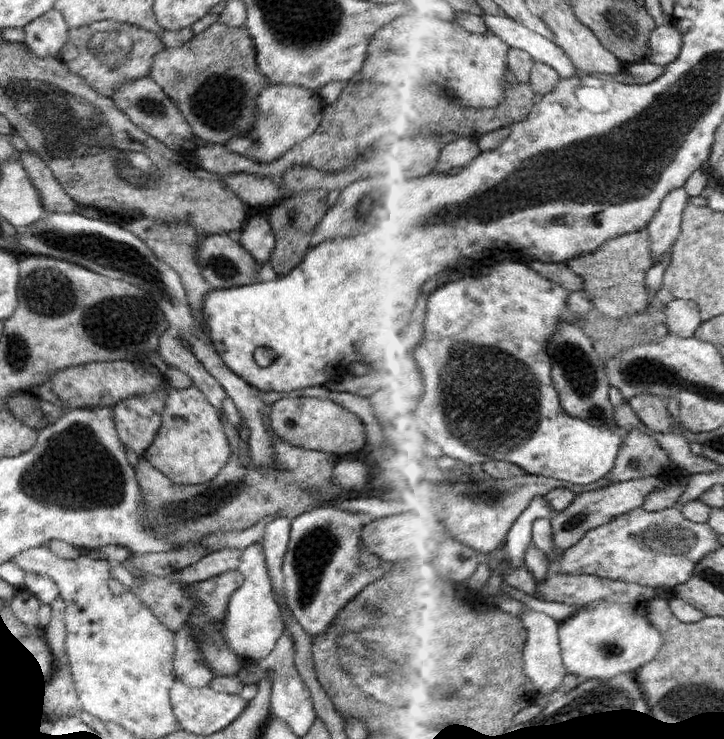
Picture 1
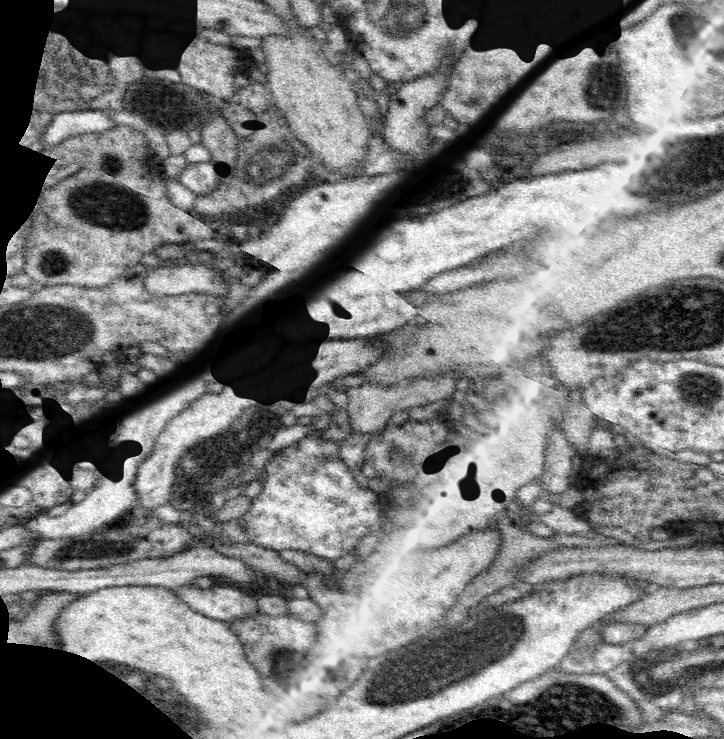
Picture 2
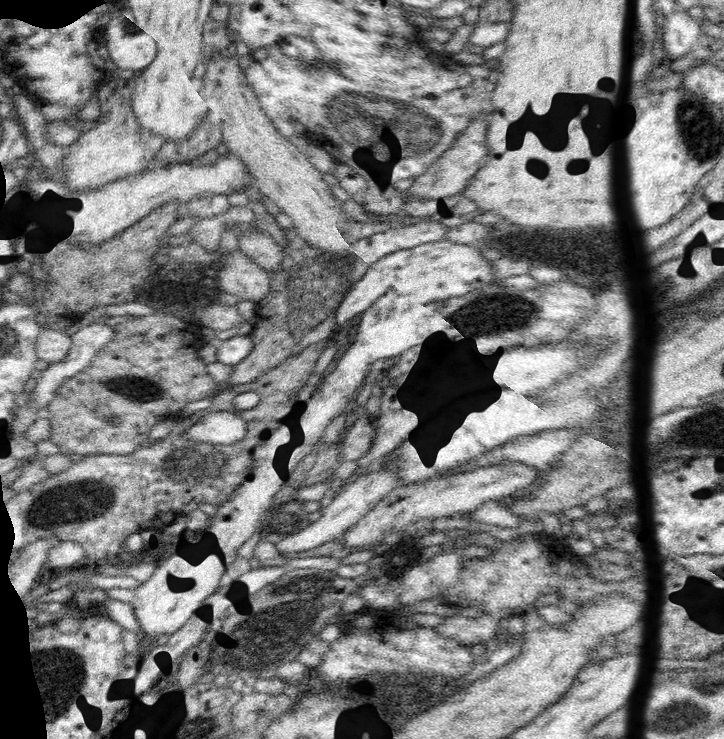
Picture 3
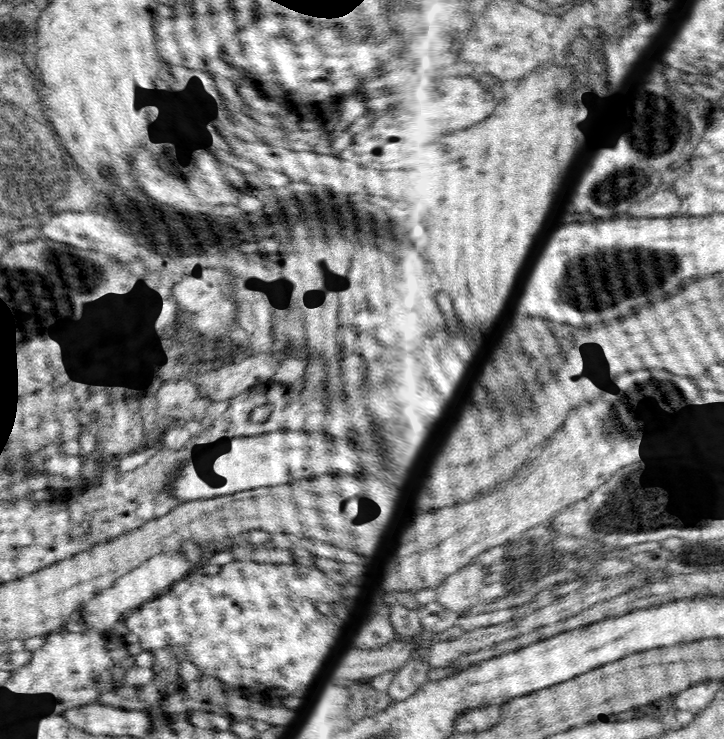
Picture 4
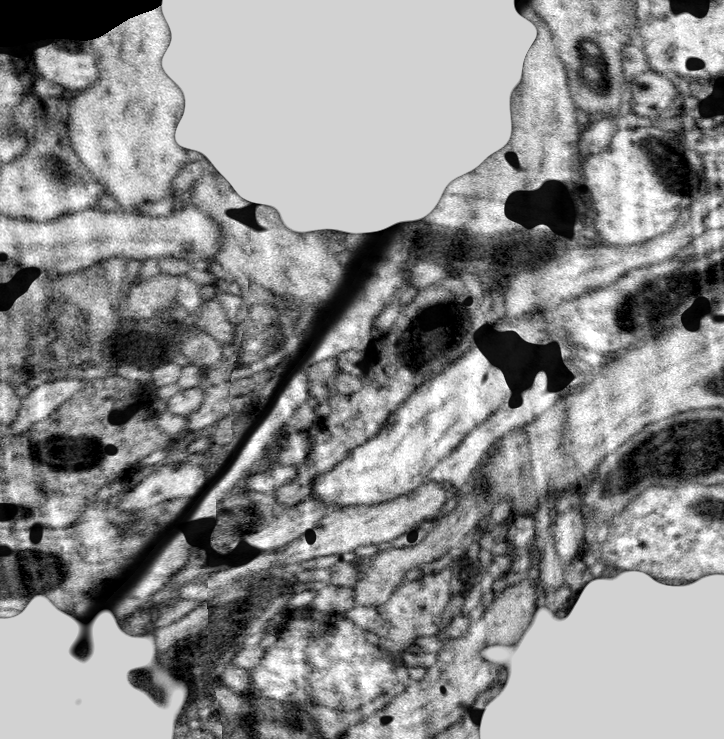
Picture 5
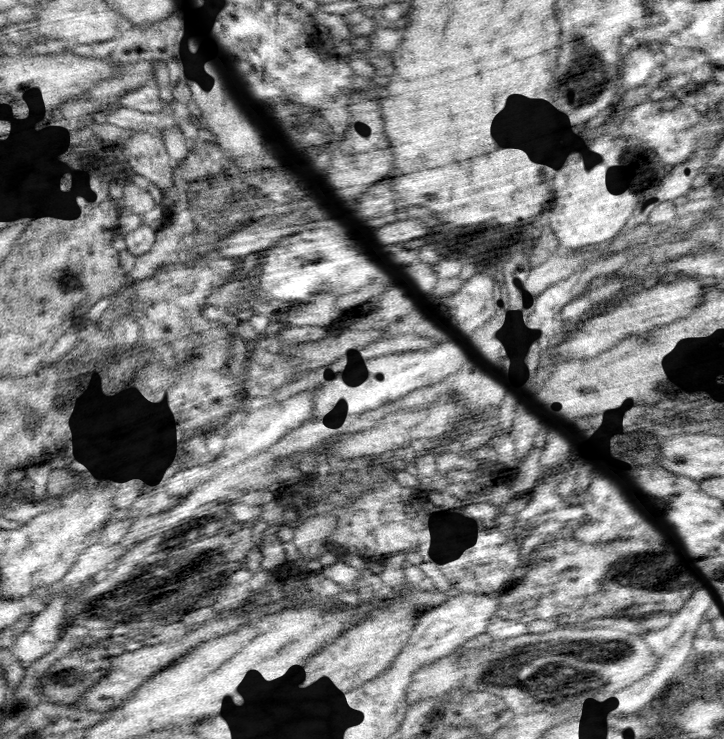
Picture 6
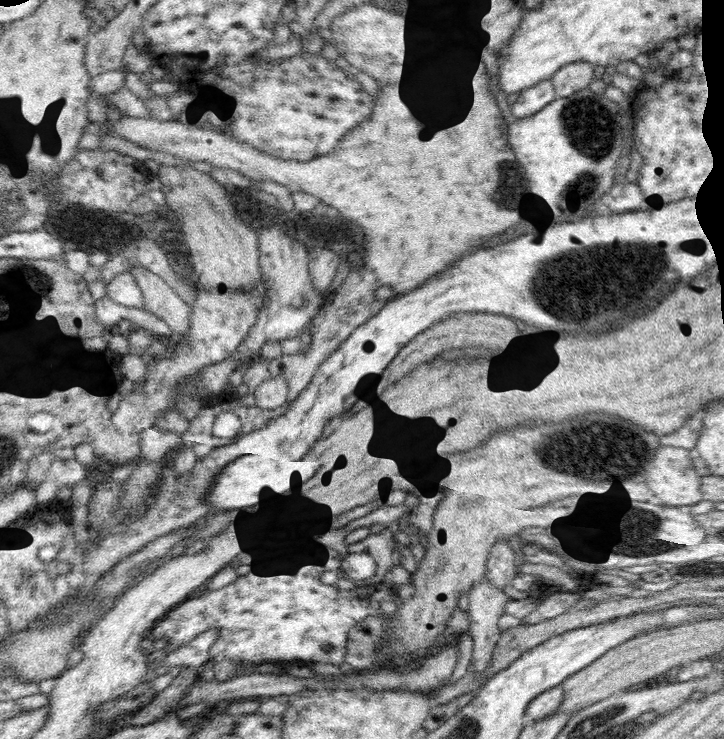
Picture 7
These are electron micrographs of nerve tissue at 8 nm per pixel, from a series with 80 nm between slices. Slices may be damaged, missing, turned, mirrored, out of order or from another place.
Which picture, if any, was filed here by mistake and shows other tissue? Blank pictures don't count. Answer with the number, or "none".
1

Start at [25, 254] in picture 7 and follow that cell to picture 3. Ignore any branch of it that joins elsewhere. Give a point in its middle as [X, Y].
[88, 340]

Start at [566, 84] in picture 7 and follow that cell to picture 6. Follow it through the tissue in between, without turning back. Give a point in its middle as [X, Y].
[639, 62]

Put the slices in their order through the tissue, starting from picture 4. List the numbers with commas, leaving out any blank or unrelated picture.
4, 7, 2, 5, 3, 6

